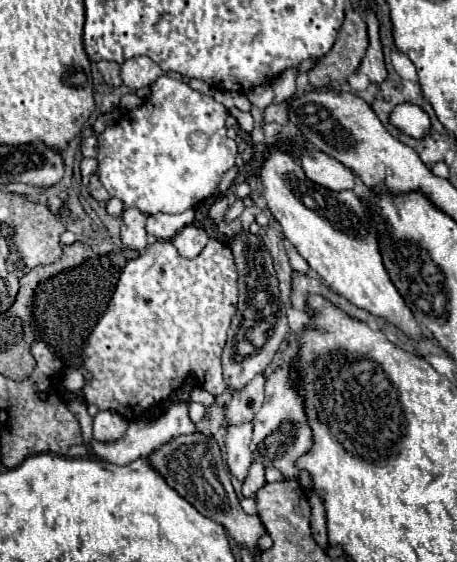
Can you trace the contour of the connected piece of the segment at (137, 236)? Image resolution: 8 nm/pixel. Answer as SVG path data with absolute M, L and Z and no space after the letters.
M130 207L130 209L124 209L122 219L124 219L124 225L122 225L122 243L126 247L130 247L130 249L142 251L146 247L146 229L144 229L146 213Z

